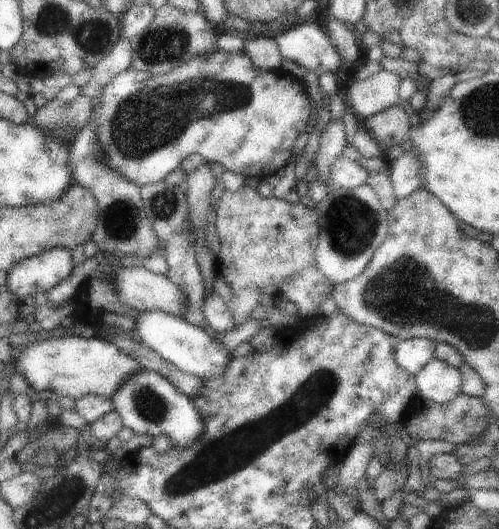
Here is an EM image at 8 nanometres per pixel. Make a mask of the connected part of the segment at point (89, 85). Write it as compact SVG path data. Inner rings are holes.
M123 36L115 47L93 67L93 76L81 87L82 94L90 99L101 96L105 84L109 84L120 72L132 66L132 46L129 38Z

